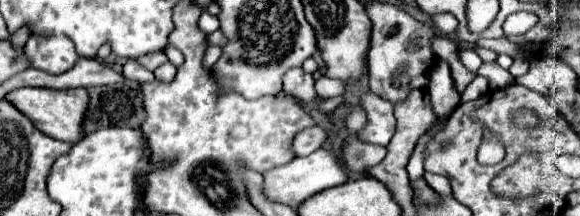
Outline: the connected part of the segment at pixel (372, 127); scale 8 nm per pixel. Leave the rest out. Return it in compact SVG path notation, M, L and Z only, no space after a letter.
M366 92L362 94L362 108L366 110L366 126L362 132L356 132L358 140L378 146L388 146L388 142L394 136L394 106L380 96Z

